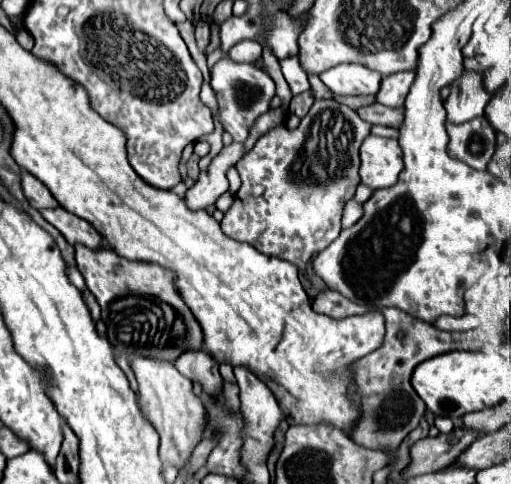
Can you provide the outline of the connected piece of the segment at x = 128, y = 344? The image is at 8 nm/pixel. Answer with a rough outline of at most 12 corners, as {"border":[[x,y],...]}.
{"border":[[108,245],[76,265],[120,353],[174,361],[202,329],[170,269]]}

